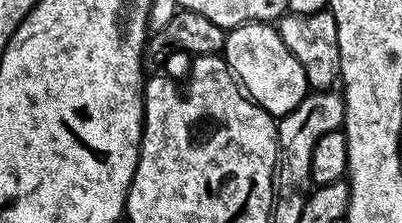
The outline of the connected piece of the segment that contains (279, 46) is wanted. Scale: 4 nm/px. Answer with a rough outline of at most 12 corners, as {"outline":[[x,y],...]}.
{"outline":[[243,22],[222,57],[277,120],[310,92],[275,25]]}

